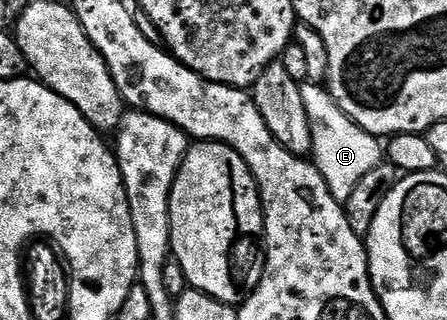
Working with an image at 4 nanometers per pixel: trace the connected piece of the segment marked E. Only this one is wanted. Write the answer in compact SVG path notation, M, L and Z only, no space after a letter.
M305 83L301 85L301 91L313 136L311 160L323 175L333 198L344 203L347 199L351 199L351 191L355 191L359 179L363 179L363 175L367 175L367 171L382 164L382 142L367 131L363 131L363 127L356 125L339 108L337 100L329 94L328 88L324 84Z

